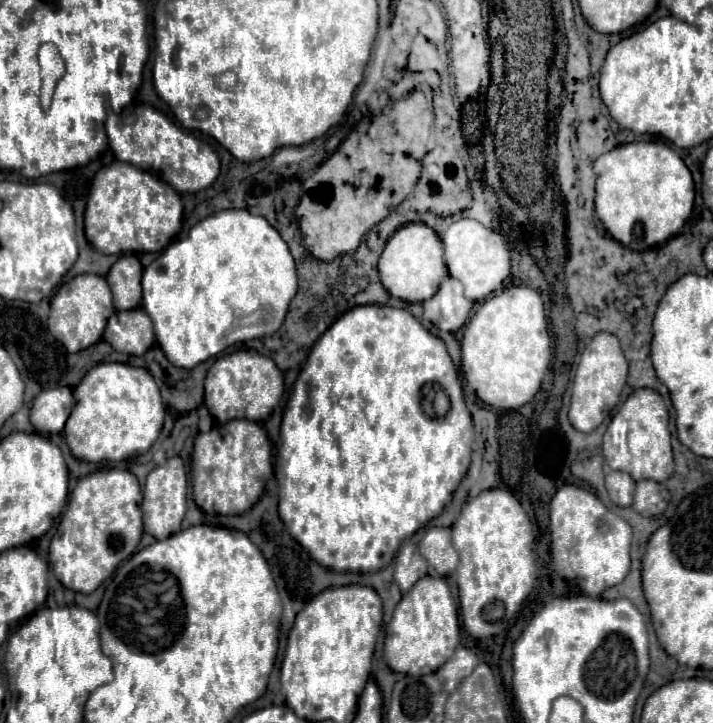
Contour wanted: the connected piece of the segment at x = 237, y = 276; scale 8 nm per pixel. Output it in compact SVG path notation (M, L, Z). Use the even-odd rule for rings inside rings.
M226 209L196 223L186 239L174 241L144 269L142 309L150 315L156 341L168 361L176 367L194 369L234 343L274 335L284 323L296 289L296 263L280 233L260 215L250 215L246 209Z

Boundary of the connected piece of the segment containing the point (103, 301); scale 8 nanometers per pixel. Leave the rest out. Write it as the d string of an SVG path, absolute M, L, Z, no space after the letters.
M78 275L64 283L52 297L48 329L66 347L68 353L78 353L102 339L102 331L112 313L112 293L106 279L100 275Z

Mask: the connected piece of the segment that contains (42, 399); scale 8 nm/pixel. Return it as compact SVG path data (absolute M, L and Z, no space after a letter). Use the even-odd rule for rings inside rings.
M56 387L40 391L40 395L32 401L30 411L30 423L38 433L60 433L64 429L64 423L72 411L74 397L70 387Z

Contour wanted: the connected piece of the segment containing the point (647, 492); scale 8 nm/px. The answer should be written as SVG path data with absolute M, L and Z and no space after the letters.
M638 481L634 493L634 509L642 515L660 515L668 507L670 493L666 485L656 481Z

